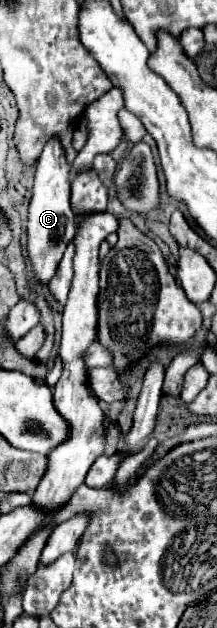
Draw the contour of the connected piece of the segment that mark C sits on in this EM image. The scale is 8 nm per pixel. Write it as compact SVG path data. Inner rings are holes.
M50 138L36 162L36 178L34 178L34 192L28 208L28 254L34 276L48 284L56 274L58 262L66 250L66 244L72 242L76 228L74 228L74 212L70 210L70 170L72 164L66 160L66 152L58 138Z

